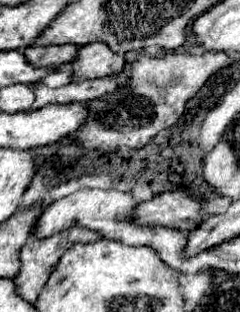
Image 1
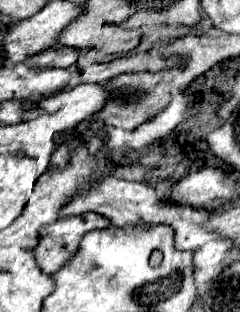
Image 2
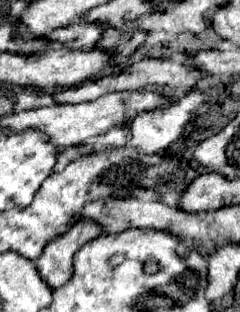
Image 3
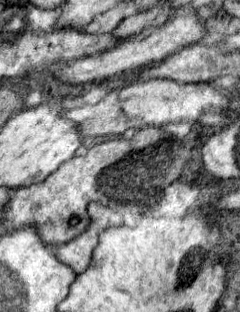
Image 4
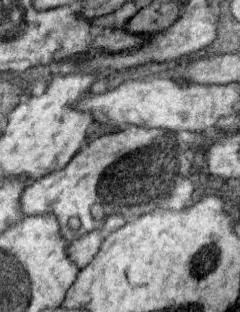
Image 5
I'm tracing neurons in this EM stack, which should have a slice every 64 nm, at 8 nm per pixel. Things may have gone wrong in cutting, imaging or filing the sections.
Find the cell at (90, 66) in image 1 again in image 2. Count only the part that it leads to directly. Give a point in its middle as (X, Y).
(105, 38)

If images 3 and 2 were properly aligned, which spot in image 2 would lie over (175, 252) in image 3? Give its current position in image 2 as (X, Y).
(177, 240)

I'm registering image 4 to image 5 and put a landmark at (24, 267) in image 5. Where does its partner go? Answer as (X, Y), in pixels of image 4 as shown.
(27, 269)

